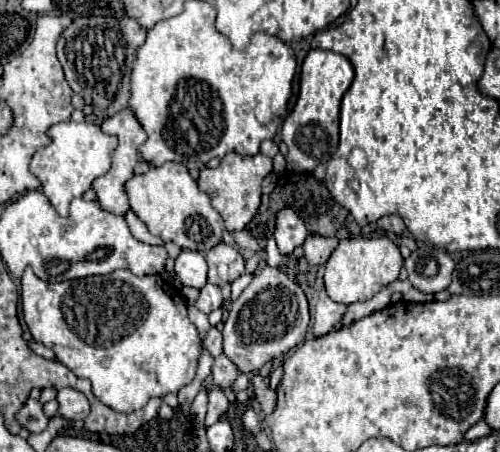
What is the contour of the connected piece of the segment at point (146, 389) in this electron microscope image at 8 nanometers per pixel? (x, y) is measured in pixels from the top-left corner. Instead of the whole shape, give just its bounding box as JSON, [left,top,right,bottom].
[20,267,200,413]

